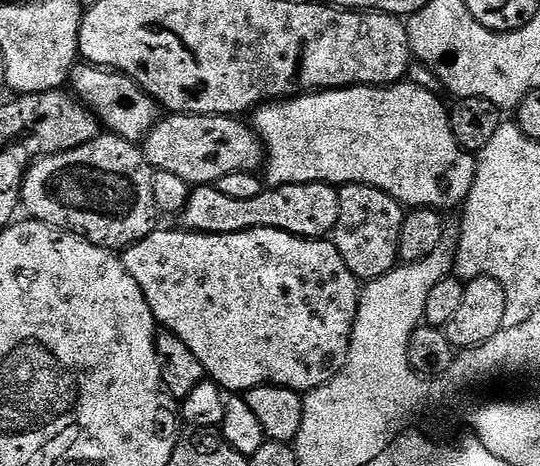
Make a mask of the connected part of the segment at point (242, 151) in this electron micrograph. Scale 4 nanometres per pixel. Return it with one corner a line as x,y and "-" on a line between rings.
175,113
161,118
141,142
142,154
155,171
169,171
191,185
214,185
224,175
258,173
264,165
264,150
249,124
241,125
237,116
201,117

